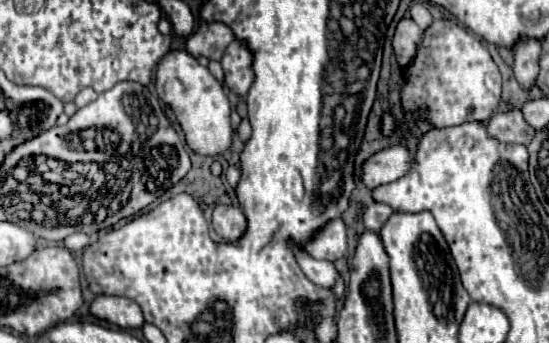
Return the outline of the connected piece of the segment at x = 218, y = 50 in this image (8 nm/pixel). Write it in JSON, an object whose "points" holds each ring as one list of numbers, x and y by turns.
{"points":[[221,22,213,24,201,24,195,34,191,34,185,44,187,52,193,56,205,56,211,60,221,60,225,48,235,40,229,26]]}

